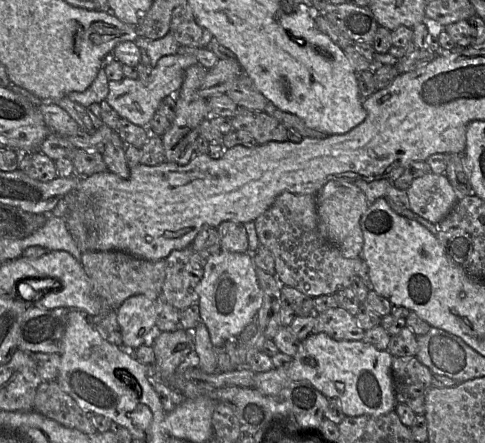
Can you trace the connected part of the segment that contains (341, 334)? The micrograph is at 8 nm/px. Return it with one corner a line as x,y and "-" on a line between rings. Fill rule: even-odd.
337,307
315,314
312,333
325,333
335,340
362,340
365,331
355,316
347,310

